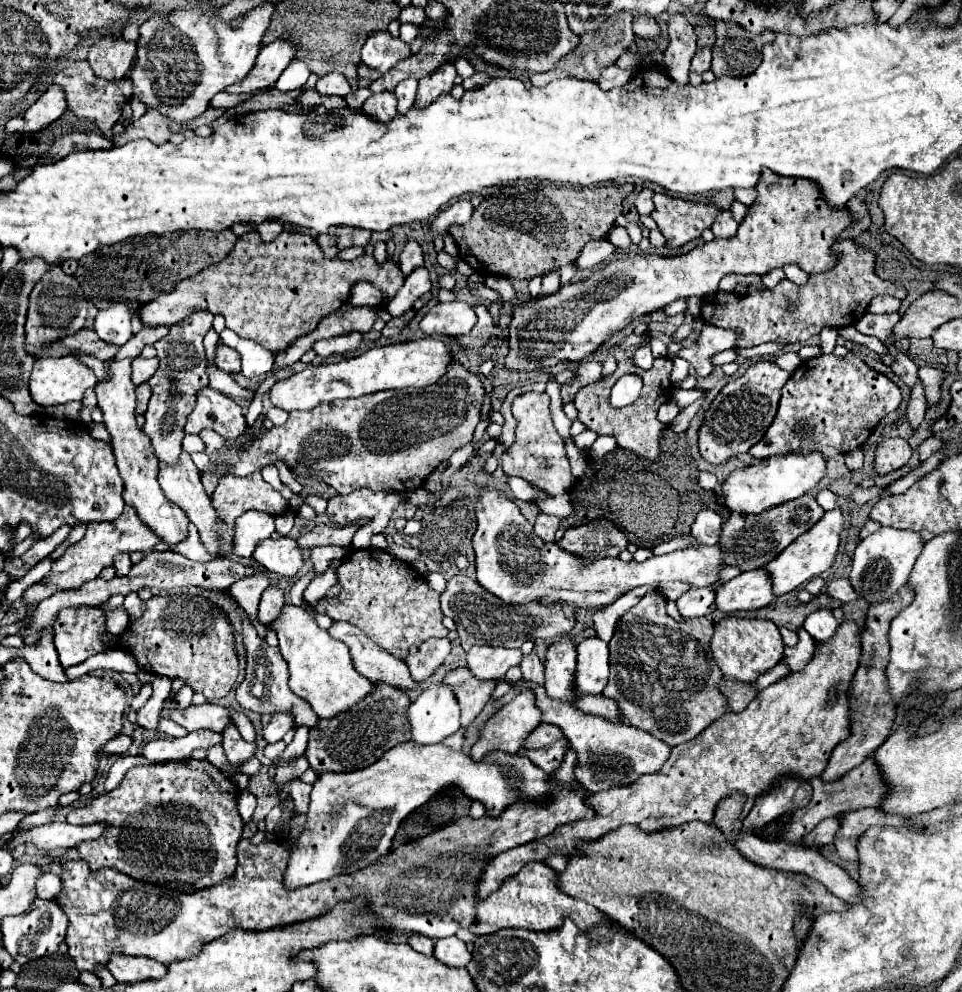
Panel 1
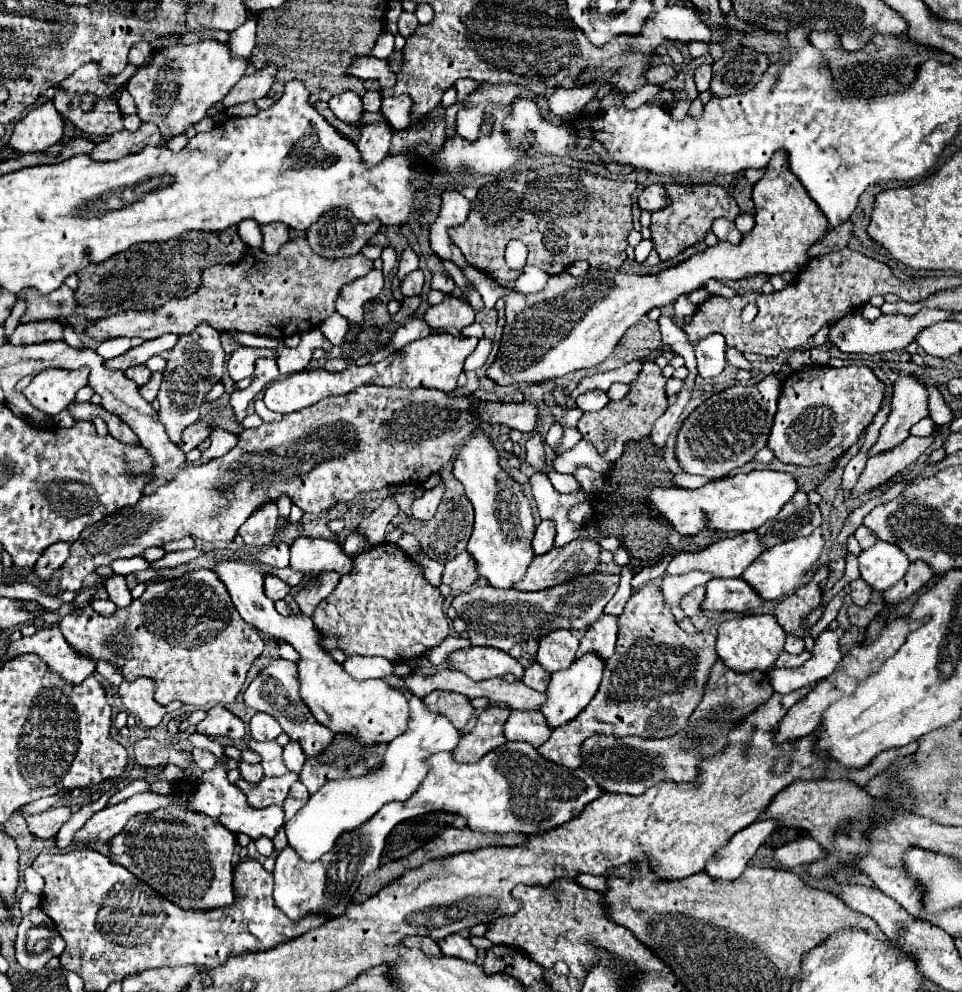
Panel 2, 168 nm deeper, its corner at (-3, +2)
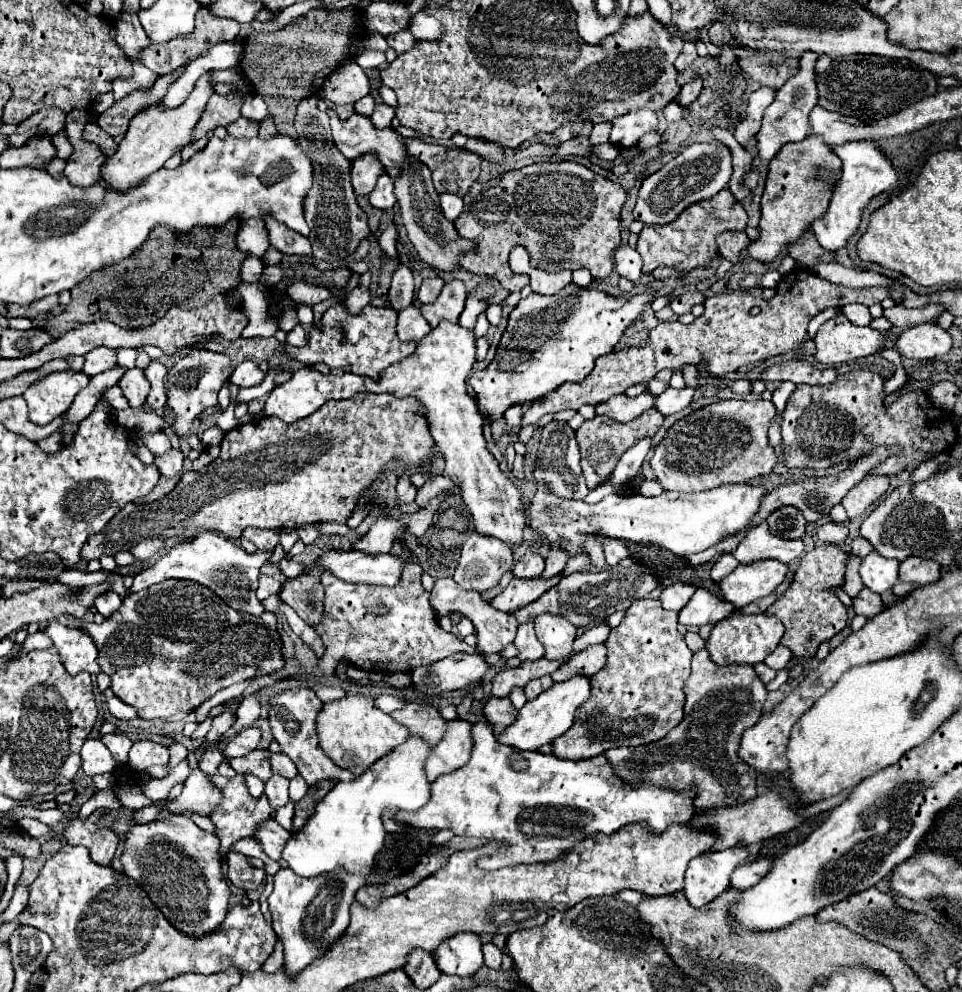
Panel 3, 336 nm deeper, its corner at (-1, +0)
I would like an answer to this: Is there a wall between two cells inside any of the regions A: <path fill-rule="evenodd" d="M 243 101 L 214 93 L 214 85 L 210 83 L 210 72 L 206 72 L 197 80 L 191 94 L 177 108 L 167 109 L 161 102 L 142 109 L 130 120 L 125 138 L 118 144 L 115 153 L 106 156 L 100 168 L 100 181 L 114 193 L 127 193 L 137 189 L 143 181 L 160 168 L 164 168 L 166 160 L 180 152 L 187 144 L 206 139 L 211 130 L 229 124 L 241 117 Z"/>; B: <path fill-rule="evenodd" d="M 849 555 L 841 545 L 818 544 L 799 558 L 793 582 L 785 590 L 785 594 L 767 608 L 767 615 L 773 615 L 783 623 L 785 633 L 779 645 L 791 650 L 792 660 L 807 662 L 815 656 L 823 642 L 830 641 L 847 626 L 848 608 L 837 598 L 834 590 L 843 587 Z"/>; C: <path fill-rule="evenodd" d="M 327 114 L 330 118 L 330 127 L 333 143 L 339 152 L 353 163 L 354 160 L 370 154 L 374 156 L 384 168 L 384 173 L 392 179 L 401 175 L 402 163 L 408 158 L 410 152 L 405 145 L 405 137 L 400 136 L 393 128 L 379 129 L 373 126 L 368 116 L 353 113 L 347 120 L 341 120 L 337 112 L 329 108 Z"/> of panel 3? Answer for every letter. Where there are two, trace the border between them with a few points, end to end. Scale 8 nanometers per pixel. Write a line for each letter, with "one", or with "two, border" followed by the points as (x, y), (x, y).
A: two, border (214, 93), (206, 101), (200, 118), (191, 130), (190, 142)
B: one
C: one

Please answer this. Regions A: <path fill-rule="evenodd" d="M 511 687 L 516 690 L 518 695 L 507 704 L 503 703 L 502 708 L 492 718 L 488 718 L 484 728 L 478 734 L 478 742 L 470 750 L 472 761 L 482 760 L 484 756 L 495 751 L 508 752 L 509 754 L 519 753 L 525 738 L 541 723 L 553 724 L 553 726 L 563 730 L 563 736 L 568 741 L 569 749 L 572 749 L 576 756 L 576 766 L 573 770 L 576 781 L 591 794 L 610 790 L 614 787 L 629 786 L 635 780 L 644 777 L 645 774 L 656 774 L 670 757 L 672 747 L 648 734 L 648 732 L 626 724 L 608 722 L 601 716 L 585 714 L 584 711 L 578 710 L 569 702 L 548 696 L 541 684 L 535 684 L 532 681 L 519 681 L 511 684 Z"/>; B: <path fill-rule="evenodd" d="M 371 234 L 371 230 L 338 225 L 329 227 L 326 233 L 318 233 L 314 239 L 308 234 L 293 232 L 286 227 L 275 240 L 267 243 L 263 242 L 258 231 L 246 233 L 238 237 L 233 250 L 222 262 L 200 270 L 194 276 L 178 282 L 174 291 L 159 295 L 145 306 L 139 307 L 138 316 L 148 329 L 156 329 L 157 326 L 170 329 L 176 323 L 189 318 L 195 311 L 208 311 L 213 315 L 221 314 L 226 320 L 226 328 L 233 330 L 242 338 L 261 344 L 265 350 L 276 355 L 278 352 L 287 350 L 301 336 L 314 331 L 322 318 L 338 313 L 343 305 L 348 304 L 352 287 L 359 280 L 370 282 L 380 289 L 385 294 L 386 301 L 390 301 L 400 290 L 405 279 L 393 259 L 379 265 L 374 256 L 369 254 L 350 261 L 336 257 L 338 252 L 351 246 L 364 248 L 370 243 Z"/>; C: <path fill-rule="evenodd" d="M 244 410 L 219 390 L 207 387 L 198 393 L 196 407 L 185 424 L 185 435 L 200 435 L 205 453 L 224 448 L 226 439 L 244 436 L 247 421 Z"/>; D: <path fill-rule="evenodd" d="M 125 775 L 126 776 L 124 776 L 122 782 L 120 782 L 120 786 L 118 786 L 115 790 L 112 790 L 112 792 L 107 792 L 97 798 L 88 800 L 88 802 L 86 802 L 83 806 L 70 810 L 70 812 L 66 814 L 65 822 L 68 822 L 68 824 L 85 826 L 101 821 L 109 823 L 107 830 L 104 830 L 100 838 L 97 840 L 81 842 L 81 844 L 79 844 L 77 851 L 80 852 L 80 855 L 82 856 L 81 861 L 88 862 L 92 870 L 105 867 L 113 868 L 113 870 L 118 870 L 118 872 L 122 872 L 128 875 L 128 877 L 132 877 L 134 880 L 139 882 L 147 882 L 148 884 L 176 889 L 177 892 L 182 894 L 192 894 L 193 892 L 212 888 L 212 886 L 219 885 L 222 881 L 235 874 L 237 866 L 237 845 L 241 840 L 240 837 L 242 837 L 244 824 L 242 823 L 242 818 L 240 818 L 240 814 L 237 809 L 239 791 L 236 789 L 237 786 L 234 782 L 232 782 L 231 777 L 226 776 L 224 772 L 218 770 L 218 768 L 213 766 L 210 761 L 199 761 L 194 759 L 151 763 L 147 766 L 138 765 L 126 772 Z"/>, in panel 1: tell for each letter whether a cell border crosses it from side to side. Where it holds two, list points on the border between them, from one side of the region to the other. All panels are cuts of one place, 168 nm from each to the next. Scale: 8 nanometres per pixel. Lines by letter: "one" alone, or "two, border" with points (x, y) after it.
A: two, border (518, 694), (526, 690), (532, 696), (536, 707), (540, 711), (541, 722)
B: two, border (315, 238), (315, 242), (324, 256), (328, 258), (335, 257)
C: two, border (199, 434), (202, 429), (211, 428), (225, 439)
D: one

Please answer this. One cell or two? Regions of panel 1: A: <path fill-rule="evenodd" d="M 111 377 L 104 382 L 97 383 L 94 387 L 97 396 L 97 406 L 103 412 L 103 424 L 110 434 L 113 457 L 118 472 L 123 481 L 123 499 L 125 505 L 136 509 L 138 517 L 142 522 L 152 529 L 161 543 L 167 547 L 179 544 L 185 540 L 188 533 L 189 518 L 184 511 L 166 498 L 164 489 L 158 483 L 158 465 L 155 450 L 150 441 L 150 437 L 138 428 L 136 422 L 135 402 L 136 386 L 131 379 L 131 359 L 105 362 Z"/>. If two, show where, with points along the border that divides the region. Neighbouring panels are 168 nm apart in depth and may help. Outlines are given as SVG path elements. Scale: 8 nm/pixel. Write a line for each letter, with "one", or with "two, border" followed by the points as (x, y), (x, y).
A: one

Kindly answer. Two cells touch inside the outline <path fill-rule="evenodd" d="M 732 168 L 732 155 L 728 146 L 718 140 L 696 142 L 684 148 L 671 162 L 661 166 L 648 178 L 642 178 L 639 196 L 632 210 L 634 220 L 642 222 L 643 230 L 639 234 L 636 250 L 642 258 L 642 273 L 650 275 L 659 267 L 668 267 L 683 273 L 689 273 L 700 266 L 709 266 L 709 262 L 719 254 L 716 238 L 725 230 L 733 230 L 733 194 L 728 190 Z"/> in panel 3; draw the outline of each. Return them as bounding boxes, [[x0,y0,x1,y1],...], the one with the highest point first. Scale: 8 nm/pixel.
[[632,139,732,227],[636,188,733,275]]

